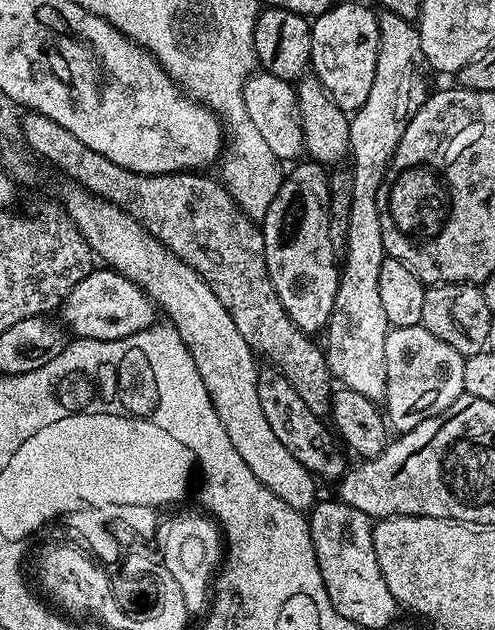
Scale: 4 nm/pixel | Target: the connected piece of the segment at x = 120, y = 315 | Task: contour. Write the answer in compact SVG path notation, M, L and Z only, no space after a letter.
M96 267L64 296L58 306L58 317L69 334L76 339L113 341L140 333L154 324L158 309L139 285L126 279L111 267Z

